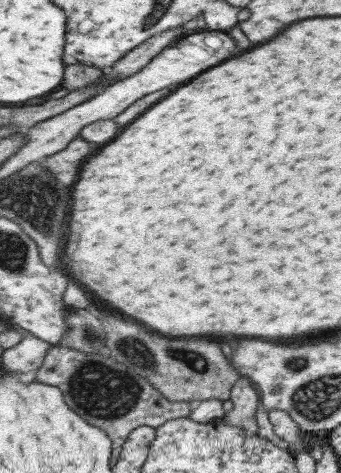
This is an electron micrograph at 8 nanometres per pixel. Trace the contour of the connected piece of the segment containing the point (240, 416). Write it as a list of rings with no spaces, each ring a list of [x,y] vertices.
[[[238,378],[230,388],[228,399],[232,403],[232,408],[223,413],[220,420],[224,420],[228,425],[242,428],[244,434],[256,434],[258,426],[255,411],[258,395],[256,389],[252,388],[252,382],[248,378]]]

